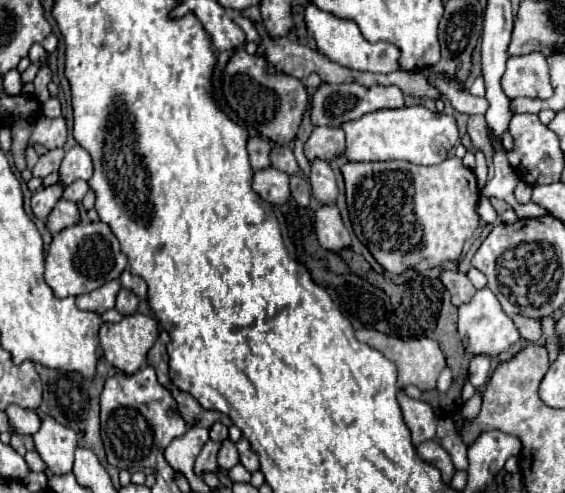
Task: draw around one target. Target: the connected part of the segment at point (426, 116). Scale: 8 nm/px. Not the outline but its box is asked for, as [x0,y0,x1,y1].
[342,106,458,166]

